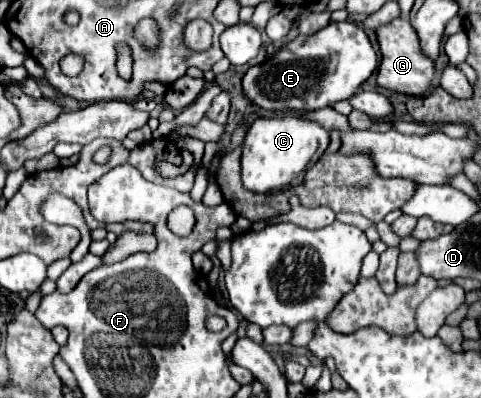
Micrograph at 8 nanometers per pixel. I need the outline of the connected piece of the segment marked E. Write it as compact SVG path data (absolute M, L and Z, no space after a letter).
M330 22L310 36L298 36L284 44L274 56L252 66L242 78L244 98L270 112L308 112L334 106L356 94L374 72L378 60L372 42L358 24Z

